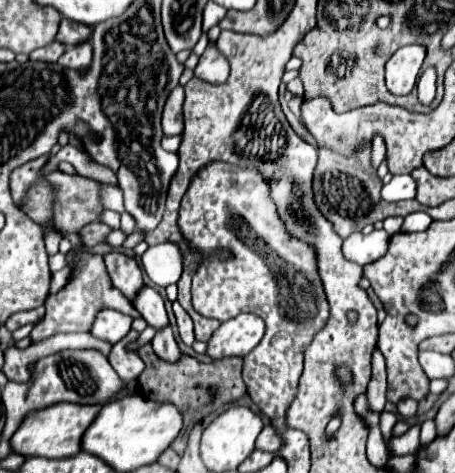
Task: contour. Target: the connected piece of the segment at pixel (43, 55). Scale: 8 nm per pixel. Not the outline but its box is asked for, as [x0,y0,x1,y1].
[28,41,66,63]

